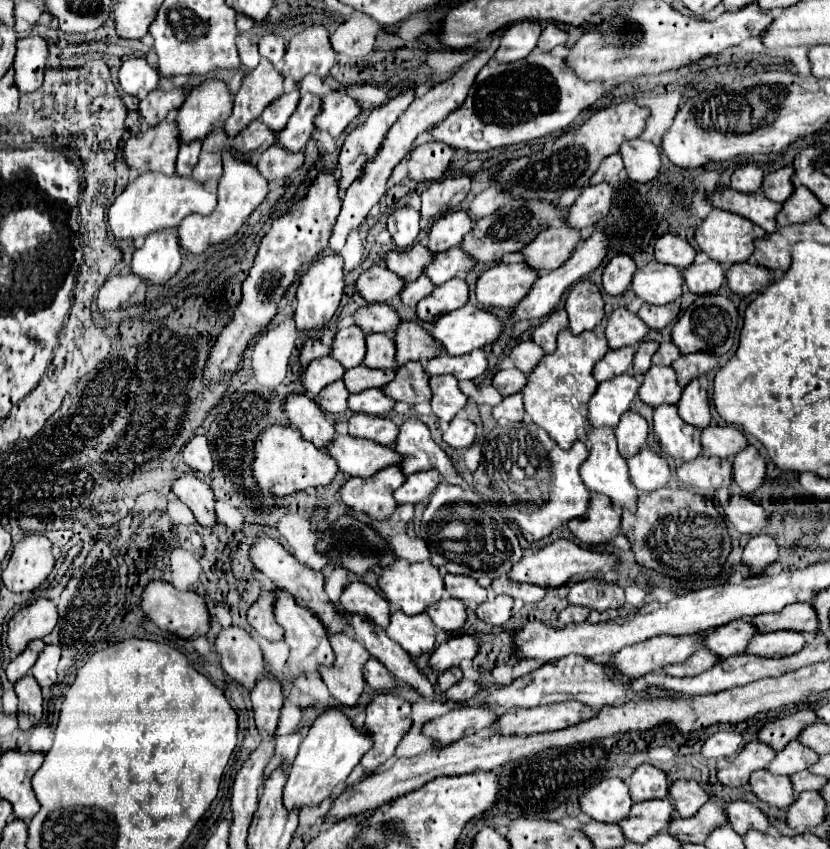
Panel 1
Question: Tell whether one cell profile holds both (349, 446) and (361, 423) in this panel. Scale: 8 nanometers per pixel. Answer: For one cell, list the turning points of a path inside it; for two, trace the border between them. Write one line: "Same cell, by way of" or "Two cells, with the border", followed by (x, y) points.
Two cells, with the border (349, 433), (352, 436), (355, 436), (356, 438), (365, 438), (366, 440), (372, 440), (372, 442), (380, 444), (380, 446), (392, 447)

